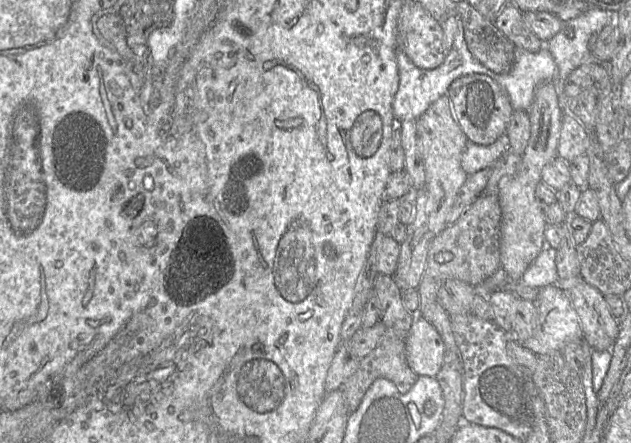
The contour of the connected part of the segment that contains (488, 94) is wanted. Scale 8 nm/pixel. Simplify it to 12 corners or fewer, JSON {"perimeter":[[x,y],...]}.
{"perimeter":[[484,74],[459,77],[447,95],[470,142],[506,135],[514,110]]}

